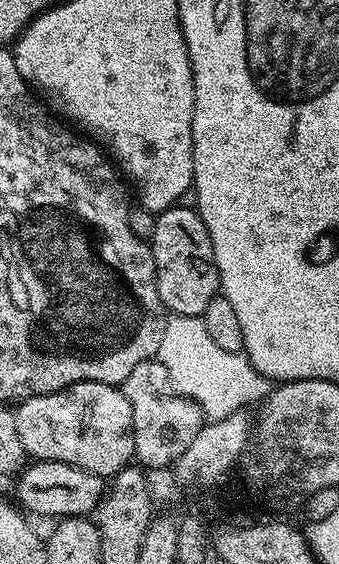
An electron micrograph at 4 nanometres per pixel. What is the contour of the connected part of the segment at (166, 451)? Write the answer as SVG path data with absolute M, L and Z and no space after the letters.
M158 361L143 362L126 376L122 389L126 400L130 400L132 413L132 431L134 432L134 458L141 467L168 466L171 467L190 448L194 436L206 424L206 417L200 411L201 403L191 397L183 398L175 394L165 385L168 373L166 368Z

